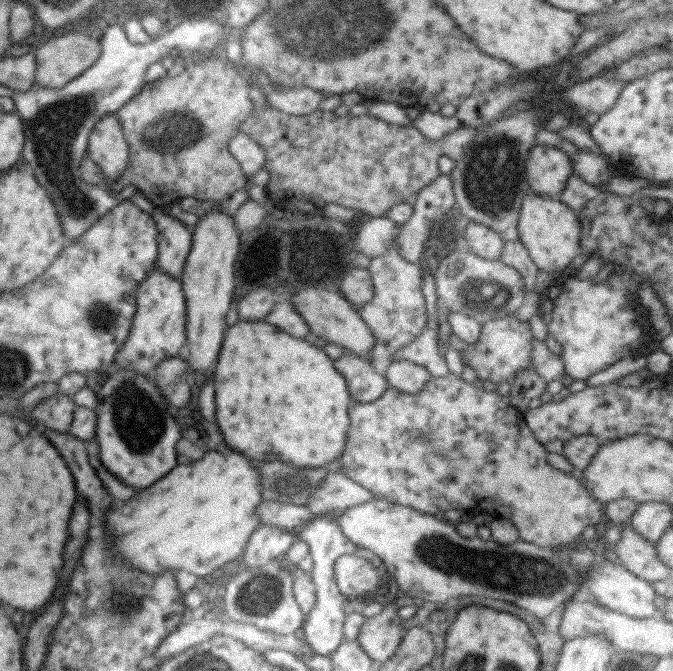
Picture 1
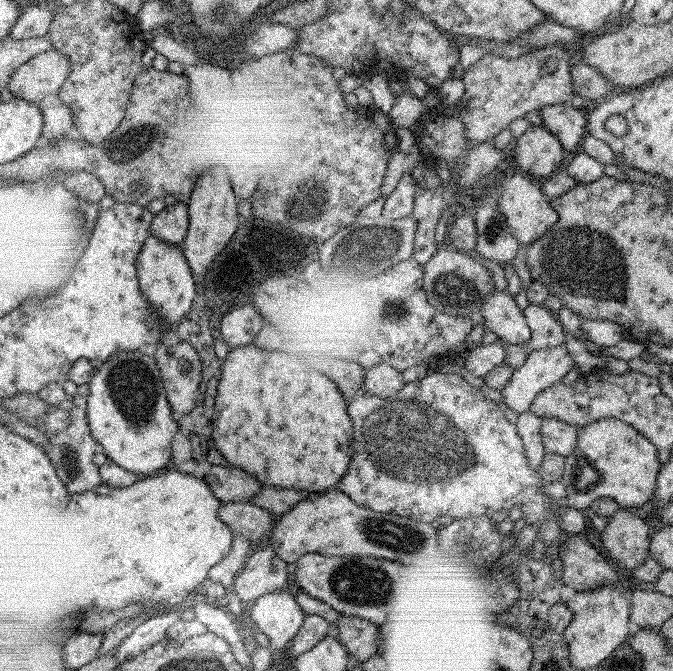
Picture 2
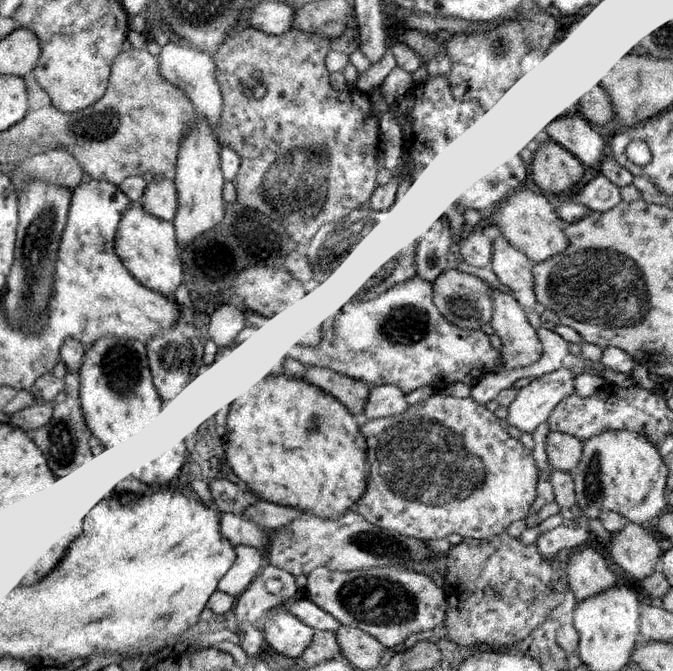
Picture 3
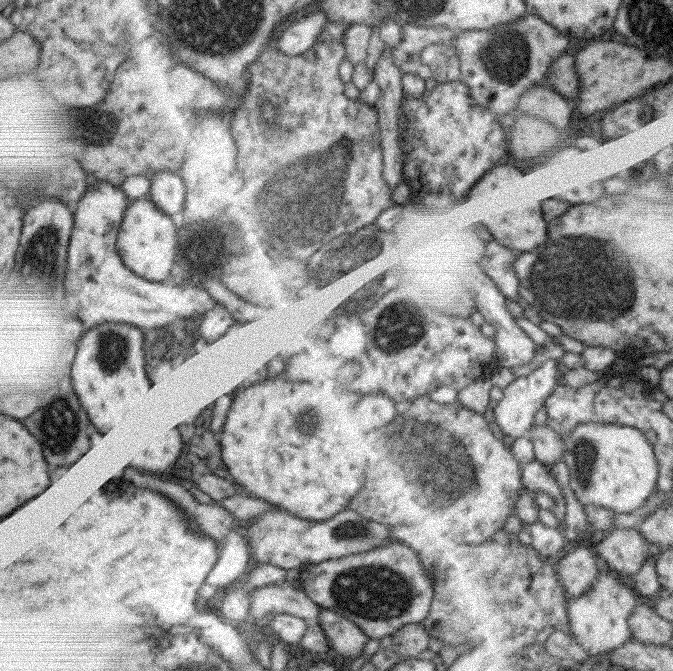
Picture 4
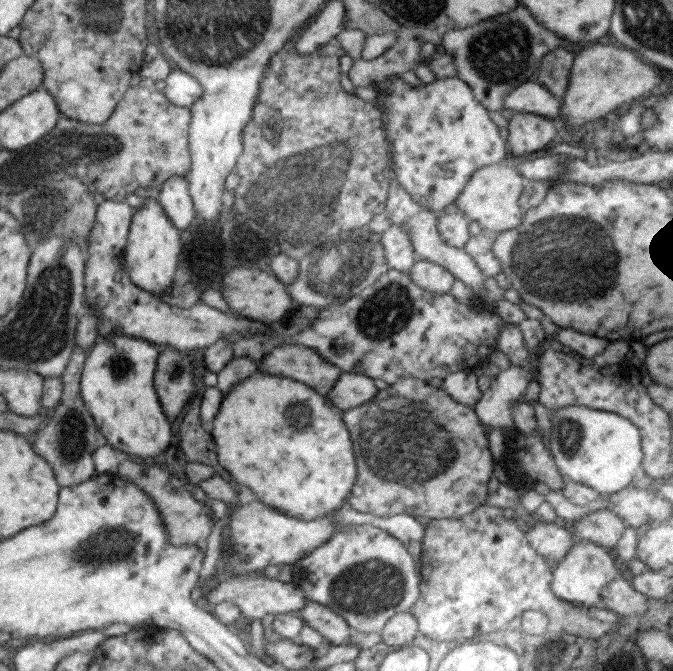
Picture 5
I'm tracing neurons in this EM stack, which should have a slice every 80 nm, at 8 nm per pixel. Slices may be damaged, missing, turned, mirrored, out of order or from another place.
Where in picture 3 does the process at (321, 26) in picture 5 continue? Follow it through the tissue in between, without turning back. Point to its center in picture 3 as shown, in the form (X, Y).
(271, 17)

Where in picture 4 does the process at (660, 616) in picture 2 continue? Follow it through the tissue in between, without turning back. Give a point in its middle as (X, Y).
(645, 626)

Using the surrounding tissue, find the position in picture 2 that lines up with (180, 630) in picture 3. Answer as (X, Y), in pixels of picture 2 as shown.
(164, 611)

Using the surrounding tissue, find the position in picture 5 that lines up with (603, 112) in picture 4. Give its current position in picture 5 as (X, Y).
(605, 114)

